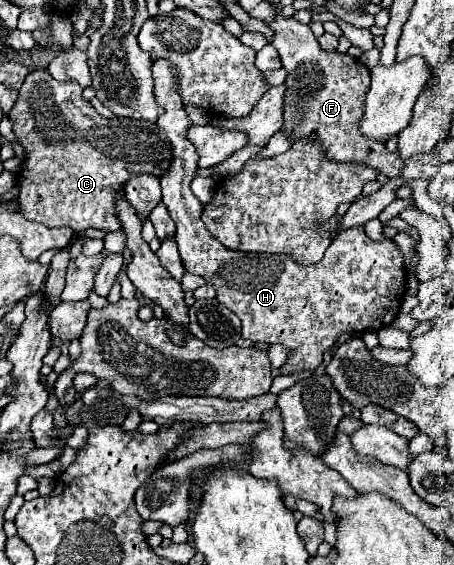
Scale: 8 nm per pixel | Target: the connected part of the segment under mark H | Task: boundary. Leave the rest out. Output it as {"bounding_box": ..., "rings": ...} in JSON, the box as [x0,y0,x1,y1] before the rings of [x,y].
{"bounding_box":[153,59,407,373],"rings":[[[157,59],[153,63],[153,81],[157,103],[165,107],[165,113],[157,119],[157,127],[167,133],[175,155],[171,171],[161,179],[161,187],[163,205],[177,225],[175,241],[179,255],[189,273],[217,287],[217,301],[241,319],[243,339],[285,345],[293,355],[283,367],[283,373],[295,373],[317,369],[323,361],[323,353],[335,345],[339,335],[347,331],[379,331],[391,325],[407,291],[405,259],[393,239],[371,241],[363,227],[349,227],[333,237],[319,265],[299,267],[287,259],[287,255],[227,251],[209,235],[201,221],[203,205],[191,191],[191,181],[199,169],[199,155],[195,145],[187,139],[187,131],[193,123],[179,95],[179,73],[167,59]]]}

